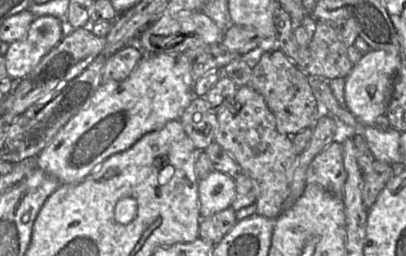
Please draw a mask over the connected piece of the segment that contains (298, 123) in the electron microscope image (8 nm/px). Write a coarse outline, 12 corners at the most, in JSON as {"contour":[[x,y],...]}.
{"contour":[[281,50],[254,58],[249,86],[294,136],[321,112],[308,75]]}

